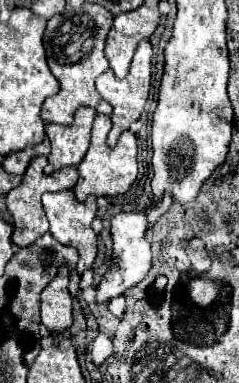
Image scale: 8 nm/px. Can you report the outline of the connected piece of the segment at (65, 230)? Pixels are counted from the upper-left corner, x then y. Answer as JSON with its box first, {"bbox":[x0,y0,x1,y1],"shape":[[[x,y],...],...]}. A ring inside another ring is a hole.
{"bbox":[42,191,96,273],"shape":[[[58,191],[58,193],[44,193],[42,195],[44,201],[44,213],[50,221],[50,233],[56,241],[60,241],[62,245],[70,245],[74,249],[78,249],[80,253],[80,261],[78,261],[78,273],[84,273],[86,269],[92,267],[94,259],[96,259],[96,233],[92,231],[92,221],[96,217],[96,197],[88,197],[84,203],[76,201],[74,191]]]}

